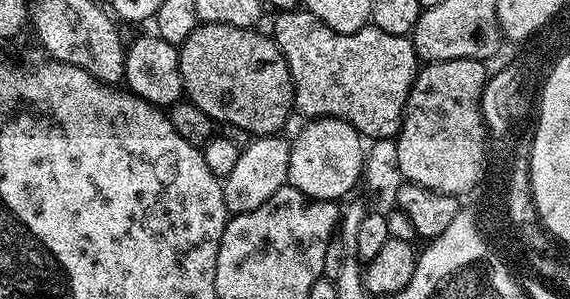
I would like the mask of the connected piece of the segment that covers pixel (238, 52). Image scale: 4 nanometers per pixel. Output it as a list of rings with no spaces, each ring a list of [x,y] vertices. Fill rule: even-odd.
[[[201,23],[193,30],[191,37],[187,37],[187,41],[180,44],[179,47],[179,73],[181,74],[181,85],[184,94],[187,96],[188,102],[199,105],[199,109],[203,109],[203,113],[207,113],[207,117],[213,119],[214,124],[239,125],[239,129],[243,129],[250,136],[260,137],[263,135],[277,135],[285,127],[285,122],[289,119],[289,114],[294,114],[293,106],[293,78],[289,72],[287,61],[283,57],[283,53],[277,47],[277,43],[268,34],[260,35],[260,30],[250,29],[247,27],[232,27],[231,25],[219,25],[218,23]]]

